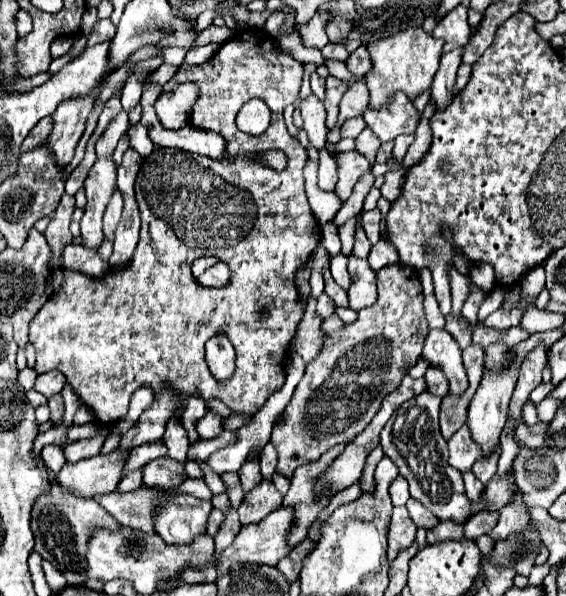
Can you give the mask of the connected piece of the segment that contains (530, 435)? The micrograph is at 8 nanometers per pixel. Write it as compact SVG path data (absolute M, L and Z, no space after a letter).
M519 420L519 428L515 428L515 436L519 436L519 446L527 444L529 448L541 449L545 447L545 432L549 424L537 423L536 427L527 426L523 420Z

